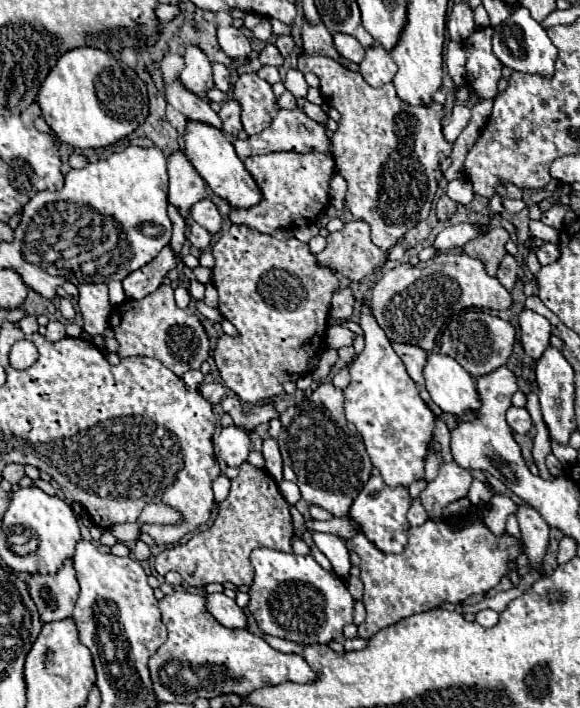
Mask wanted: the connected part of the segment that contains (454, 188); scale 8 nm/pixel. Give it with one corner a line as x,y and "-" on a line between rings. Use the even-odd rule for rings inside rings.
457,178
457,180
451,180
451,182
449,182
447,196
449,196
451,200
455,200
457,204
467,206
467,204
473,200
473,188
469,186
469,180
467,180
467,178

